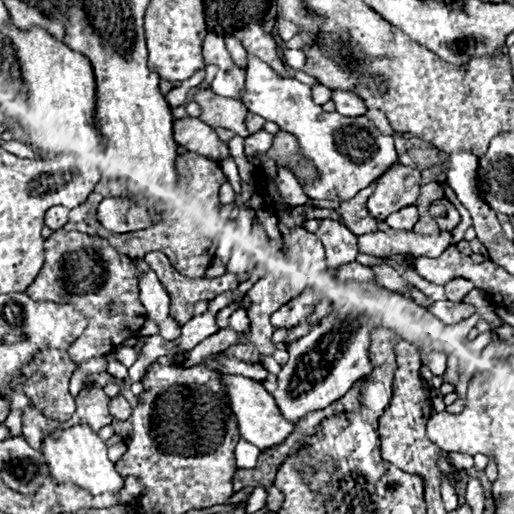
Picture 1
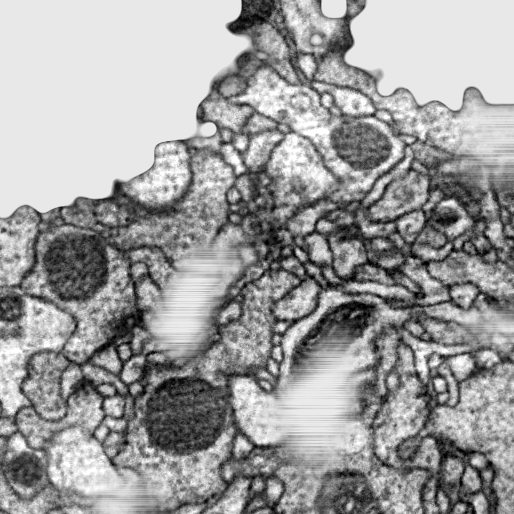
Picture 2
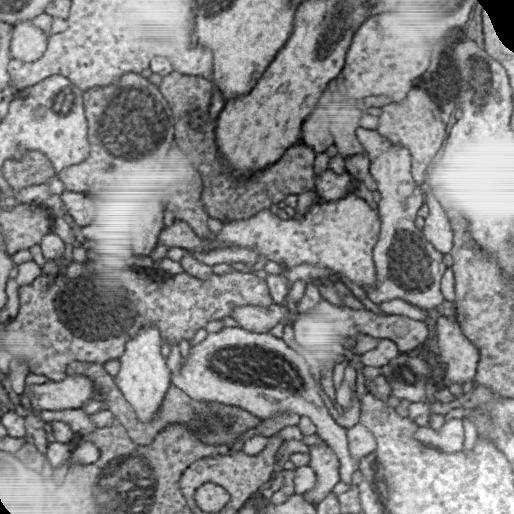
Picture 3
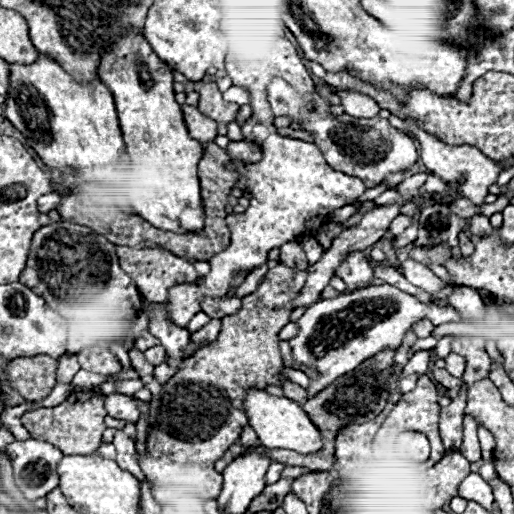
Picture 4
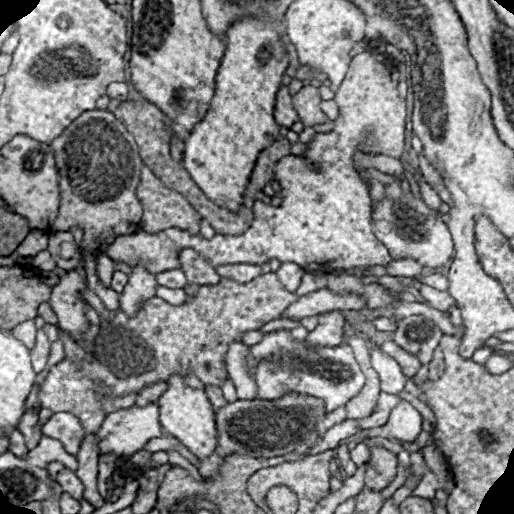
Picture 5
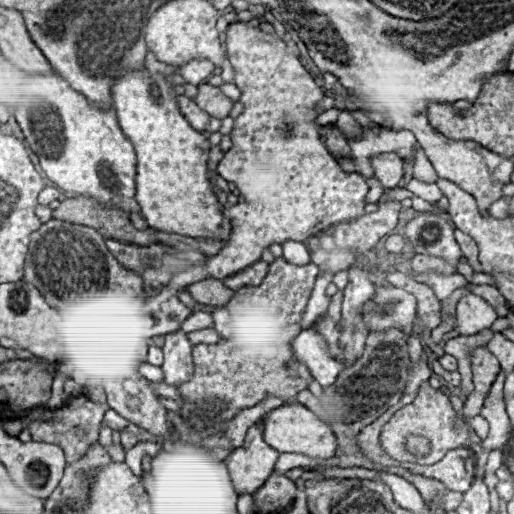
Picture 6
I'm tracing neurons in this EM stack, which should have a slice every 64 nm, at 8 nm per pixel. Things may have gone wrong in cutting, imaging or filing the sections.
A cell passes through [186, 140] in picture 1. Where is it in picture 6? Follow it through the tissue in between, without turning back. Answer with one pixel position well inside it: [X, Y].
[200, 120]

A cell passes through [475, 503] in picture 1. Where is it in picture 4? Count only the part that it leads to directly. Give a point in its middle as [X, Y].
[471, 451]

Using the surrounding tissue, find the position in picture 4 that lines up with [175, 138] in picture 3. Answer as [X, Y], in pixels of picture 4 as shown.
[113, 243]

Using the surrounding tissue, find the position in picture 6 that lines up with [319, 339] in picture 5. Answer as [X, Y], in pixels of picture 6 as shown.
[354, 290]

